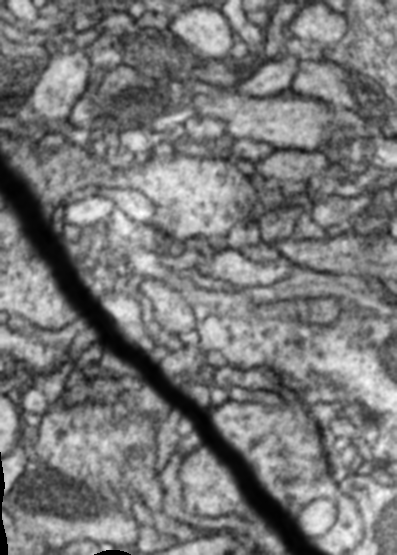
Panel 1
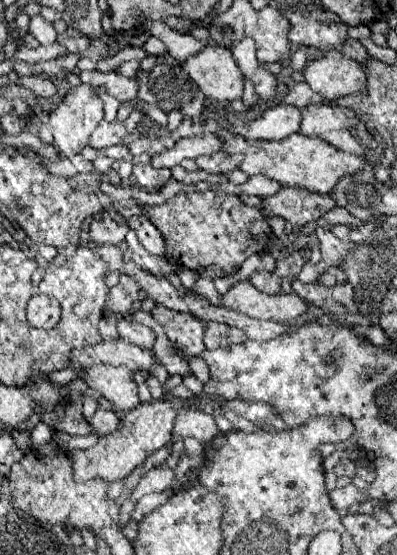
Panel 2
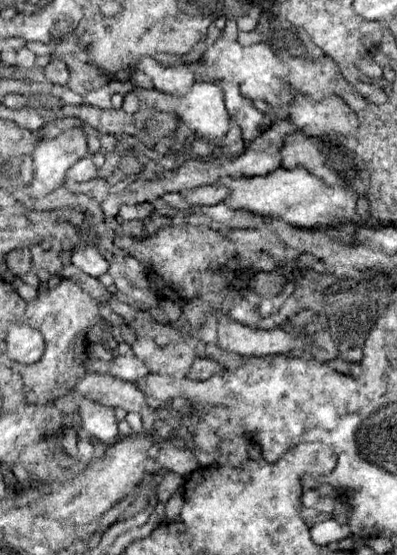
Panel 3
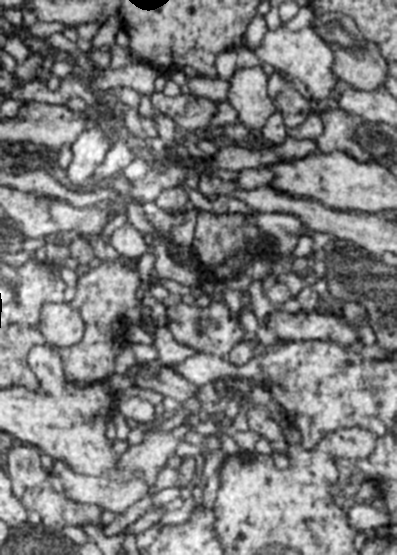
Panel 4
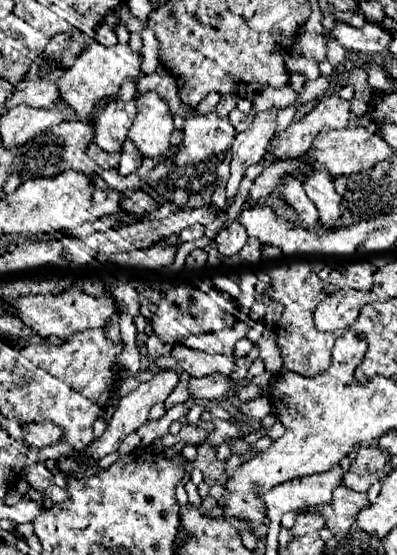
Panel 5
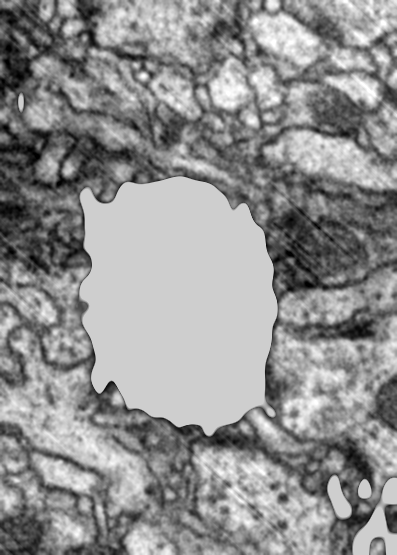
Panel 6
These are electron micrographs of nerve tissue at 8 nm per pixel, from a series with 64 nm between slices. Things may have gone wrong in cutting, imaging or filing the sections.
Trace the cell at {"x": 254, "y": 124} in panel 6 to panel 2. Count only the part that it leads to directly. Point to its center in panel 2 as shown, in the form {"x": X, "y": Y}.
{"x": 251, "y": 98}

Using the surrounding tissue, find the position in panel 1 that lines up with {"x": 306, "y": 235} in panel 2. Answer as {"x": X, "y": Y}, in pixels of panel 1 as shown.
{"x": 296, "y": 196}

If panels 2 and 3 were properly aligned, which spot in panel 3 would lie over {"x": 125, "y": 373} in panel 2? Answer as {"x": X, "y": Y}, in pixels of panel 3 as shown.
{"x": 106, "y": 406}

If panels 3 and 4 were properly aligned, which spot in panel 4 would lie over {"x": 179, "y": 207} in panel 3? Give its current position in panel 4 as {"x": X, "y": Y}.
{"x": 220, "y": 192}

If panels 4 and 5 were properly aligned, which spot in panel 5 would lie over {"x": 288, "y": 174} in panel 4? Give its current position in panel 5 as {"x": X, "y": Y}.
{"x": 115, "y": 203}

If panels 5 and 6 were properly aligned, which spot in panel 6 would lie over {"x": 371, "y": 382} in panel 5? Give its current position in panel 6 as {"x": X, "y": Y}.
{"x": 3, "y": 377}

